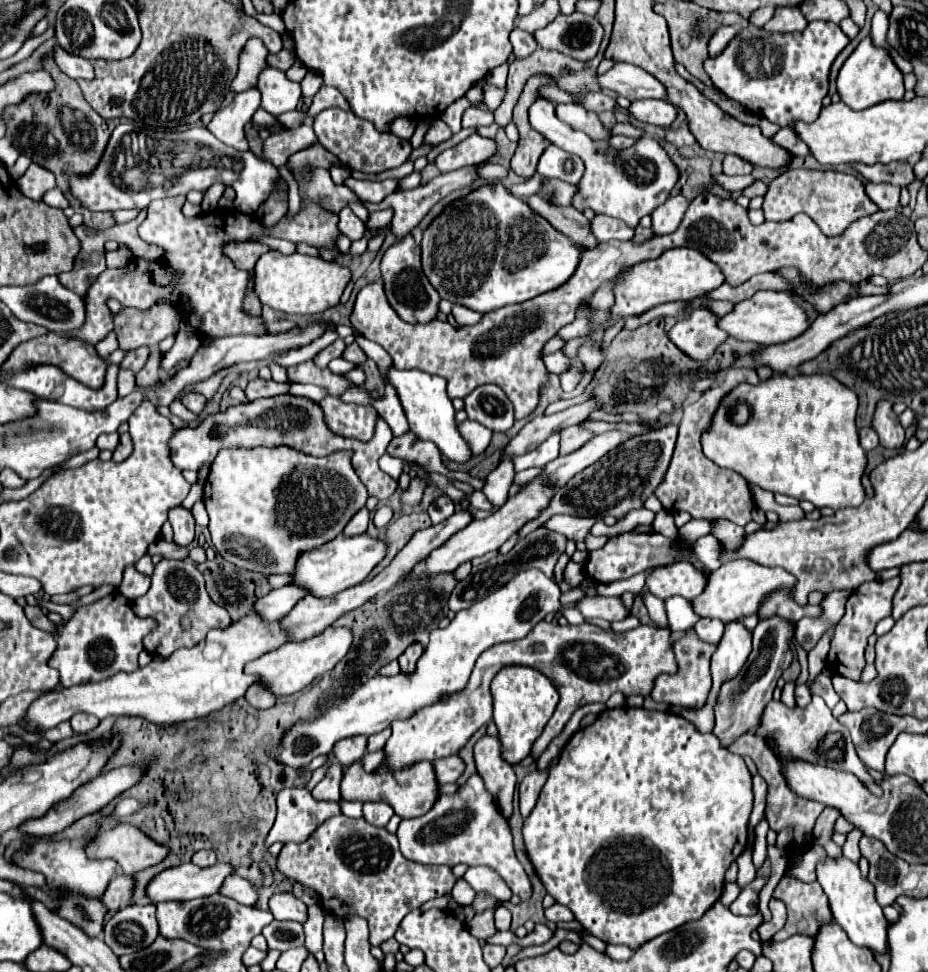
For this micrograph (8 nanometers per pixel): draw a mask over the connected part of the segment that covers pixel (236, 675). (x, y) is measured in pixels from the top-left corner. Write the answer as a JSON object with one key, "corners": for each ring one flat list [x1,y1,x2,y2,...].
{"corners":[[249,613,225,629,211,629,207,639,199,641,195,647,177,649,167,659,155,657,147,667,141,667,133,673,117,673,117,677,109,677,109,681,85,683,41,695,37,701,33,701,23,721,33,727,51,729,61,721,69,721,81,711,99,719,109,715,141,715,153,723,169,725,199,719,245,697,247,689,261,679,257,675,245,675,245,663,279,649,289,641,291,639,283,631,281,621,267,621,259,613]]}

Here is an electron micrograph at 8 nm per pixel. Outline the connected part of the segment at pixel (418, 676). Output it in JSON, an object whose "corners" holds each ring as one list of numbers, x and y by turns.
{"corners":[[539,569,519,571,507,585,499,587,489,597,485,597,477,605,471,605,469,609,459,611,445,629,433,629,429,647,417,661,417,671,413,675,375,675,365,685,359,685,341,703,323,711,317,719,297,721,297,725,287,729,283,733,283,739,267,755,277,763,293,769,307,767,317,755,331,753,333,745,345,737,379,733,395,719,411,717,417,709,431,705,439,697,461,691,469,681,477,657,485,649,497,643,523,639,533,629,533,625,549,617,549,613,555,615,561,609,559,597,561,591,557,583]]}

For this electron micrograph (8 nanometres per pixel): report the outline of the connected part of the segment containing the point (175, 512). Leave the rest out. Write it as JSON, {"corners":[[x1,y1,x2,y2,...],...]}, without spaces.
{"corners":[[183,507,171,509,169,523,173,525,173,531,175,531,173,543,177,543,179,547,187,547,195,537,195,519,193,519,191,511,187,511]]}

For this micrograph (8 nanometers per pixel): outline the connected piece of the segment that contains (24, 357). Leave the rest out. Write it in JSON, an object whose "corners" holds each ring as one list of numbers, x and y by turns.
{"corners":[[47,333,47,335,35,337,35,339,29,339,29,341,17,345,11,351,11,355,7,357,7,361,1,365,1,371,15,373,15,371,25,371,27,367,33,367,33,365,55,365,55,367,63,369,69,377,73,377,93,389,99,389,103,385,103,375,107,369,105,359,97,357,97,351,91,343,81,341,81,339,73,339,73,337,67,337,61,333]]}

